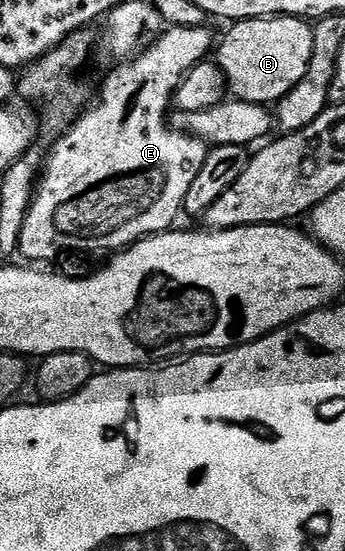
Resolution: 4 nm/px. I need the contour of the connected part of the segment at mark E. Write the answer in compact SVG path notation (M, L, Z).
M169 26L161 31L139 54L116 65L116 68L109 73L108 80L104 83L104 88L100 91L100 104L97 107L95 105L89 106L81 114L80 118L57 138L60 140L53 145L52 152L49 155L47 152L46 162L43 164L42 174L38 179L36 193L32 196L32 204L26 213L26 221L22 225L19 254L28 258L25 260L40 261L36 259L46 258L51 253L52 246L69 247L72 251L108 251L107 253L115 253L125 247L131 247L133 243L138 242L139 239L144 239L148 235L159 235L161 231L169 230L175 224L172 222L178 217L181 218L184 202L186 201L186 193L190 193L190 185L194 181L194 177L198 177L198 169L202 169L210 147L209 144L203 143L201 139L196 139L194 136L178 131L171 126L168 106L170 108L173 106L176 91L179 89L181 81L184 80L185 73L194 65L203 63L209 58L210 52L214 47L214 39L212 43L212 35L208 30L207 26Z

